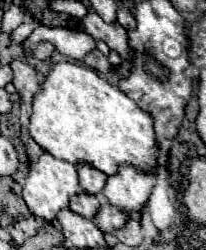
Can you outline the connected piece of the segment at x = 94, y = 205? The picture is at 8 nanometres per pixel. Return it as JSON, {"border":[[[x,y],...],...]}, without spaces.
{"border":[[[85,192],[77,194],[77,198],[71,198],[71,204],[69,204],[69,208],[71,208],[75,214],[79,214],[79,216],[83,216],[83,218],[87,218],[87,220],[97,214],[99,206],[101,206],[101,204],[99,204],[97,196],[89,198],[89,194],[85,194]]]}

